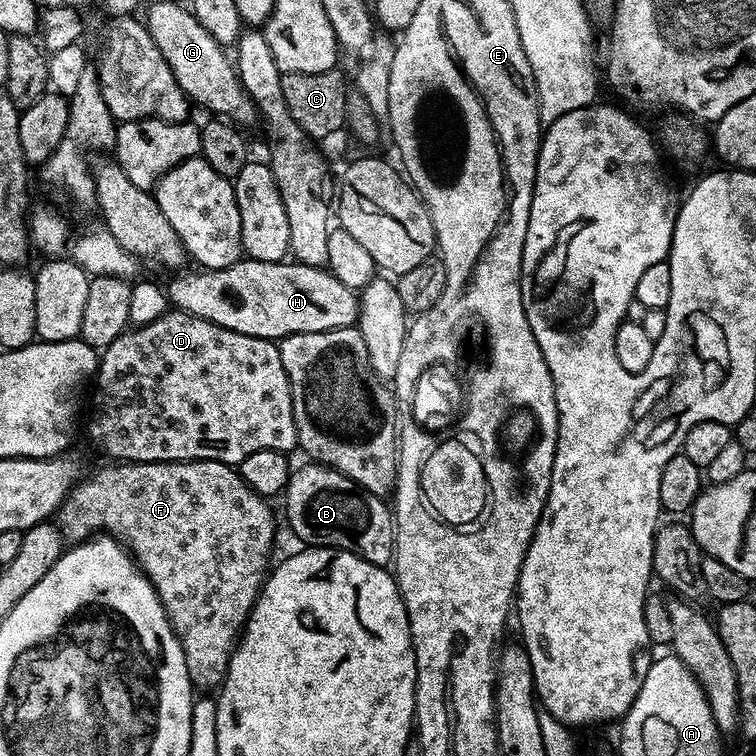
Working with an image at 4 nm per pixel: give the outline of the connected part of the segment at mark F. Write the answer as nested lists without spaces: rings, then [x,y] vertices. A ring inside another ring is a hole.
[[[185,460],[183,462],[169,462],[167,464],[134,464],[131,462],[112,462],[109,468],[100,468],[92,477],[81,479],[73,488],[72,493],[64,499],[58,513],[58,527],[61,537],[68,542],[83,542],[97,534],[107,533],[113,540],[120,541],[127,548],[140,565],[141,572],[147,576],[154,586],[158,598],[180,639],[182,650],[186,654],[186,670],[192,679],[193,689],[212,688],[219,689],[224,682],[224,675],[228,672],[228,663],[232,657],[232,650],[238,643],[238,633],[248,623],[248,615],[256,604],[256,598],[269,571],[268,555],[272,552],[272,539],[276,536],[276,520],[272,517],[272,508],[267,499],[255,492],[240,477],[239,471],[231,464],[223,464],[217,460]]]

